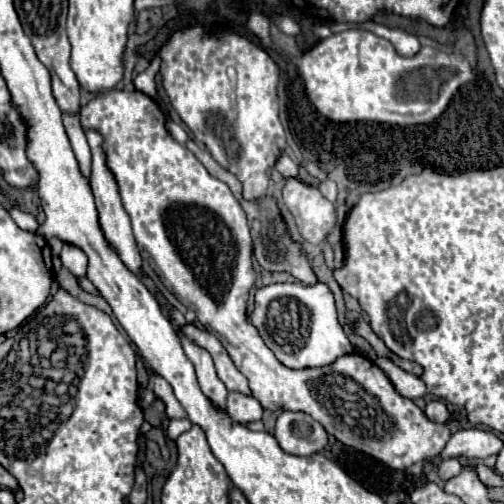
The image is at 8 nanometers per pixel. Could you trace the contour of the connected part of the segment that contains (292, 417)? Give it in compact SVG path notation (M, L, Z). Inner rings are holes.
M284 411L276 421L274 437L292 455L312 455L328 445L326 429L306 413Z

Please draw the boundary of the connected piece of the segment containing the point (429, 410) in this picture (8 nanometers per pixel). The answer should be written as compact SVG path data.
M434 399L434 401L430 401L428 405L426 405L426 417L430 419L430 421L434 421L434 423L448 423L448 419L450 419L450 413L448 413L448 409L446 409L446 405L442 403L442 401L438 401L438 399Z

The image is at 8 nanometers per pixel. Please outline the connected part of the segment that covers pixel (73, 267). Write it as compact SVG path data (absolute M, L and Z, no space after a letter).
M64 245L62 253L60 253L60 261L62 261L62 265L64 265L74 277L82 277L82 275L86 275L88 257L86 257L86 253L84 253L82 249Z

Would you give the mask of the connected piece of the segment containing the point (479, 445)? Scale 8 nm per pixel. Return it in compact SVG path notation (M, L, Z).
M466 429L458 431L450 437L446 447L440 453L440 459L450 459L450 457L474 457L474 459L486 459L490 455L498 455L502 449L502 441L482 429Z

